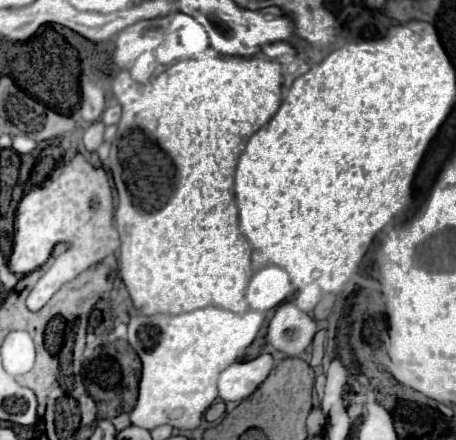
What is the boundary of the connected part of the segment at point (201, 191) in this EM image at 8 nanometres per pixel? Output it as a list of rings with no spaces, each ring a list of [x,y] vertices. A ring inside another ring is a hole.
[[[231,56],[191,58],[191,60],[175,62],[165,72],[161,72],[157,78],[153,78],[151,82],[143,86],[137,86],[129,78],[127,72],[121,72],[115,82],[115,96],[123,108],[123,114],[119,120],[117,134],[111,142],[109,168],[113,172],[117,194],[119,194],[115,224],[121,236],[121,254],[119,254],[121,278],[133,300],[133,306],[145,316],[181,314],[181,312],[191,312],[209,304],[237,312],[241,304],[245,302],[245,288],[251,280],[253,270],[251,270],[251,246],[239,230],[239,214],[237,214],[237,204],[235,204],[235,194],[233,194],[233,176],[235,176],[237,160],[247,146],[247,140],[273,118],[273,114],[277,112],[281,104],[281,64],[277,60],[259,58],[259,56],[257,58],[231,58]]]

